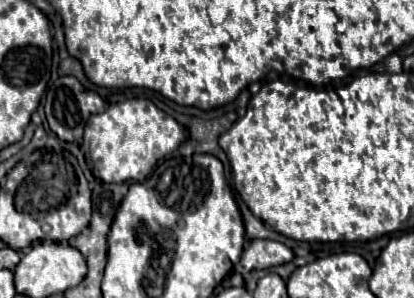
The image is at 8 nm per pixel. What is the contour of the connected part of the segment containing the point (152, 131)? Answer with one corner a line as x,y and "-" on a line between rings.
126,100
112,104
102,114
90,116
84,128
82,152
86,164
102,182
122,184
128,180
144,182
156,162
174,152
184,140
184,128
166,112
158,110
150,100

